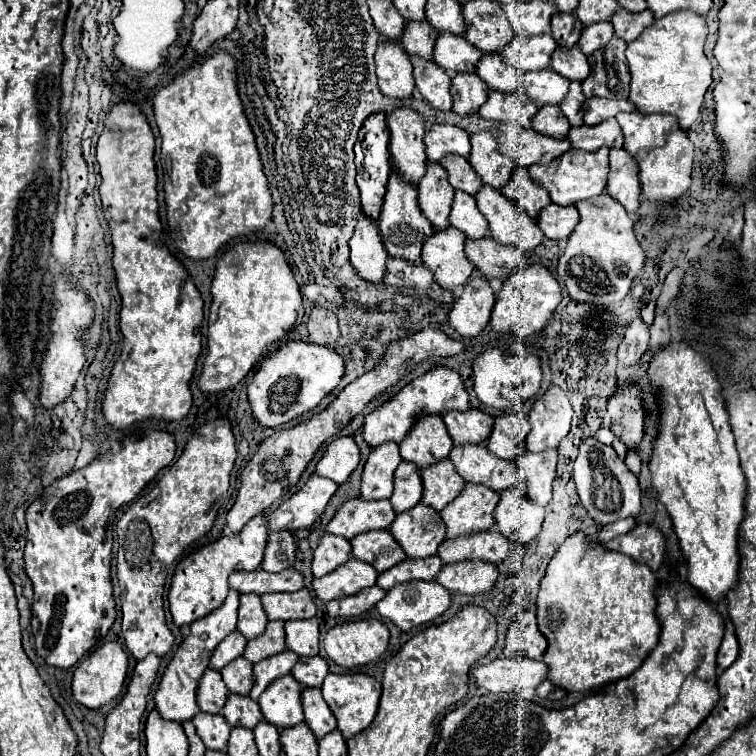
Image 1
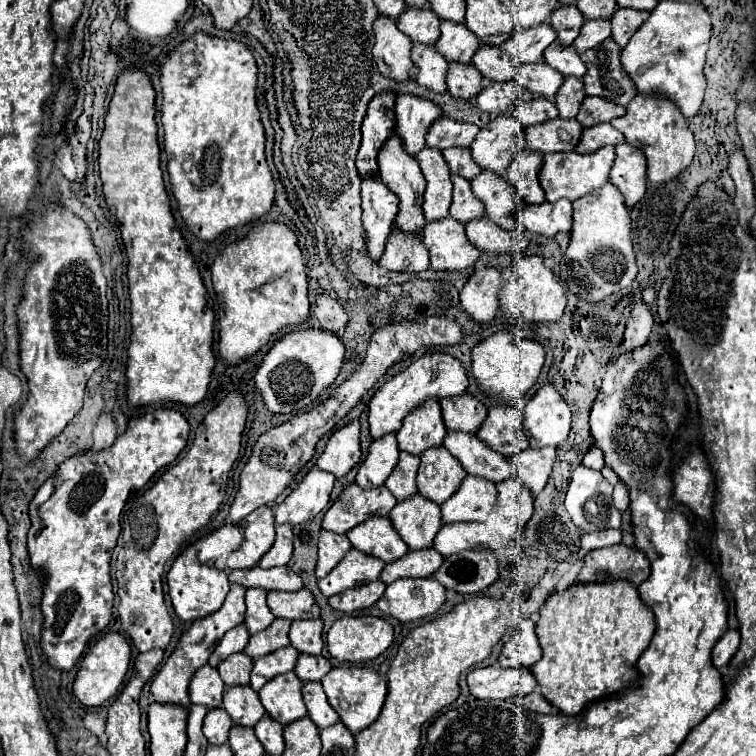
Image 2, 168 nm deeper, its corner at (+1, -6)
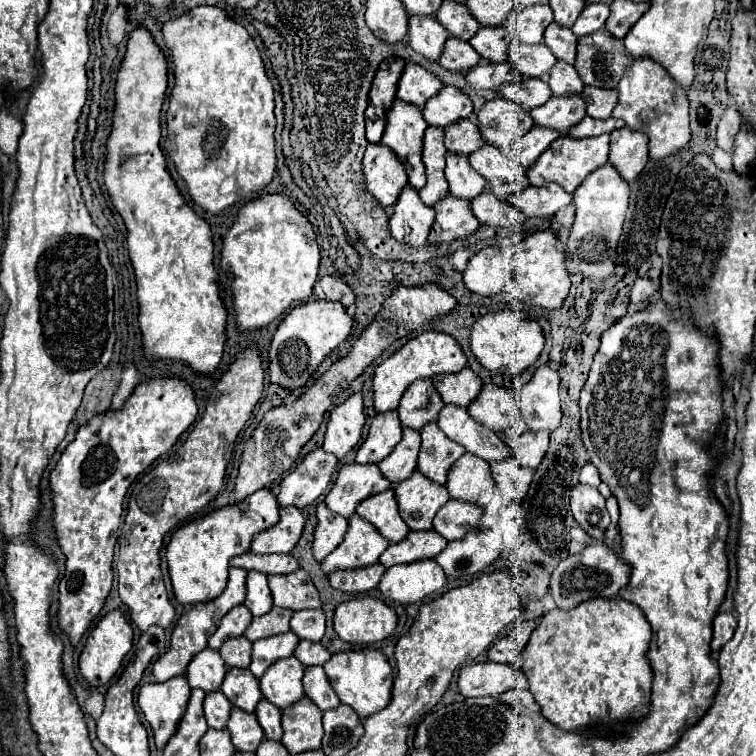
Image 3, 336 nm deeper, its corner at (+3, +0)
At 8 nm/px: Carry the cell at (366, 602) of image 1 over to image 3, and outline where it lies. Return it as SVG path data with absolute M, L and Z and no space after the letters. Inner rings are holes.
M378 562L376 566L364 566L364 570L336 570L336 574L328 574L328 580L336 590L360 594L376 588L384 572L386 568Z

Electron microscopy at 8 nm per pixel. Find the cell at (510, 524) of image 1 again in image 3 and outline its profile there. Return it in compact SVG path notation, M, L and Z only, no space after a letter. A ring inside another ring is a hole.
M512 454L504 462L490 462L490 470L498 492L506 500L522 500L526 496L528 486L532 482L532 470L520 466L520 462L512 458Z

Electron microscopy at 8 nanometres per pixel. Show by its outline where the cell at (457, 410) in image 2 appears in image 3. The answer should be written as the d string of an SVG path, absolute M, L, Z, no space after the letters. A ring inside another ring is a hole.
M464 368L456 374L442 374L442 376L436 374L436 378L432 378L432 382L446 404L458 404L464 408L482 390L480 376L474 374L470 368Z

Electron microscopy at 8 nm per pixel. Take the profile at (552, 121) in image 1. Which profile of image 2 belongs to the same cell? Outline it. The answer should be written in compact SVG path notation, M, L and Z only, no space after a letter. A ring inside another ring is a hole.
M536 98L532 102L516 104L512 116L522 126L534 126L534 124L542 124L546 120L556 120L558 118L558 110L556 110L554 102L550 102L546 98Z

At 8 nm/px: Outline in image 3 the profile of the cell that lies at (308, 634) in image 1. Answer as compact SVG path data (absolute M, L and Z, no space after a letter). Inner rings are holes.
M300 610L294 612L290 620L290 628L298 638L320 642L324 636L324 622L326 618L322 610Z

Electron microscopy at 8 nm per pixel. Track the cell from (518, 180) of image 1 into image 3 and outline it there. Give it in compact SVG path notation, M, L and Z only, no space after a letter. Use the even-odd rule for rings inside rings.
M532 126L530 132L520 136L512 144L512 152L518 156L524 170L528 170L532 166L532 162L536 162L536 158L552 144L552 140L556 140L560 136L566 136L566 134L556 134L554 130L548 130L546 126Z

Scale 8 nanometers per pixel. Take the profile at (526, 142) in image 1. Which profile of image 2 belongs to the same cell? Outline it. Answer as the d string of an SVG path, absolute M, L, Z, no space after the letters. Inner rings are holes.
M548 120L526 128L526 148L538 154L572 152L580 140L582 126L576 120Z

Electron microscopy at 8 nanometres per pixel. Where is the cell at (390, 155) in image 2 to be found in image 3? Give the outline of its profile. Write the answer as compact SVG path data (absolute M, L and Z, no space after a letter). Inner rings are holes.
M394 100L388 112L382 144L392 148L408 172L408 184L420 190L426 184L422 162L422 140L428 124L424 122L422 108L408 106L408 102Z

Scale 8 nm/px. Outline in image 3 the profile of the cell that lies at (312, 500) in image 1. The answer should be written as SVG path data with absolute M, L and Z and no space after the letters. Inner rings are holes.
M322 448L312 450L282 480L278 504L280 506L298 506L298 508L312 504L318 496L324 494L336 464L338 464L338 458L334 454L328 454Z

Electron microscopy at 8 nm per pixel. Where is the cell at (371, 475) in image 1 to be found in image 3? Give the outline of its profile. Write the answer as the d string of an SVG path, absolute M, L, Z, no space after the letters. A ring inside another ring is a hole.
M390 410L384 414L376 414L368 438L360 444L356 452L356 462L358 464L382 462L396 448L400 438L402 438L402 426L398 420L398 412Z

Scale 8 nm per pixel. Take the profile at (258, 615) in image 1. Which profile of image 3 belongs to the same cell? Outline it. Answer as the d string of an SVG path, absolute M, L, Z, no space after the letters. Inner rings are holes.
M258 570L248 572L246 580L246 600L244 606L252 612L252 616L262 616L272 608L272 594L268 588L268 576L260 574Z

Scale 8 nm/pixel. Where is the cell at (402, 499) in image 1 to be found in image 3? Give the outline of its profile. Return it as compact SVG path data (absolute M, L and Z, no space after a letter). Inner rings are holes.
M404 428L404 436L402 436L400 444L392 450L392 454L388 454L388 458L384 458L378 464L382 474L392 484L400 484L400 482L408 480L412 476L412 472L416 470L418 450L420 450L420 432Z

